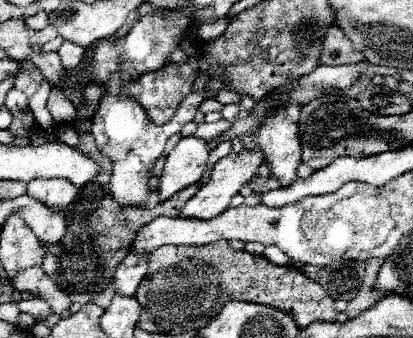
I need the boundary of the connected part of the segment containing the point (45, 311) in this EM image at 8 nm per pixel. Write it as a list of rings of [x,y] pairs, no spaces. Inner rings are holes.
[[[40,298],[20,300],[18,308],[20,308],[20,312],[26,312],[26,314],[34,316],[36,320],[44,320],[44,318],[48,318],[52,314],[52,308],[44,300],[40,300]]]

